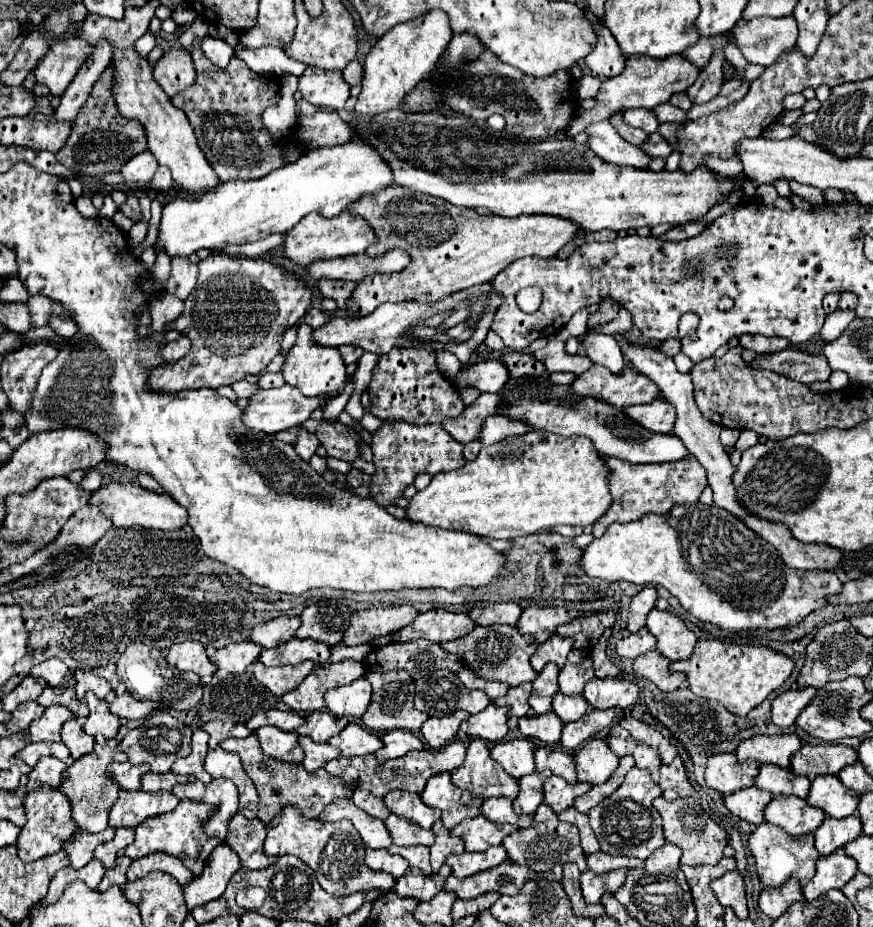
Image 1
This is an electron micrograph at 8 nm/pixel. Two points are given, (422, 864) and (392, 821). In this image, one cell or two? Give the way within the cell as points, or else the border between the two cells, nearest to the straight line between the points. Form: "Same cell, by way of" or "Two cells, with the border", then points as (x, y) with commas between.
Two cells, with the border (392, 845), (397, 845), (400, 847), (416, 845), (430, 847)

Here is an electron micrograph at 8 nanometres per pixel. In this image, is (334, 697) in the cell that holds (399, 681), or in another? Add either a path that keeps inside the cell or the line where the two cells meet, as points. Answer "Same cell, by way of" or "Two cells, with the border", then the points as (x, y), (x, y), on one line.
Two cells, with the border (361, 718), (369, 709), (373, 693), (371, 683), (365, 678), (365, 675)

